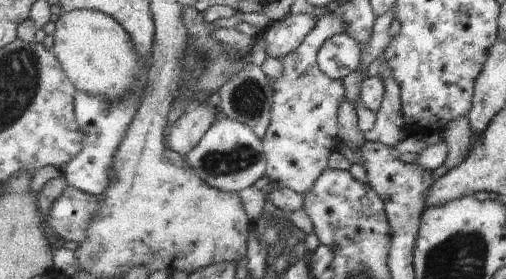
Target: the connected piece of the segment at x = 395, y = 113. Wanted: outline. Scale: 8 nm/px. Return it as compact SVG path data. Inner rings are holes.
M386 54L381 56L382 66L380 68L380 78L385 86L385 97L381 110L376 114L376 124L374 129L365 133L367 141L385 144L392 147L405 140L409 136L407 124L402 114L401 88L399 82L393 75L386 60Z

